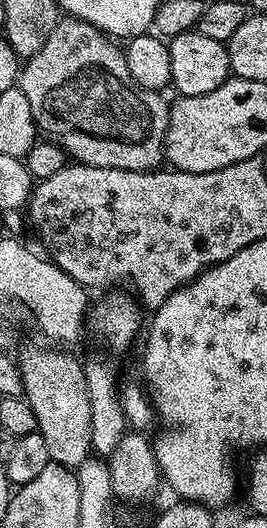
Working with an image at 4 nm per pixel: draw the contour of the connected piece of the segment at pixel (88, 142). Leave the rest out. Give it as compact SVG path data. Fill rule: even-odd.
M61 18L56 30L46 37L46 45L19 68L18 86L30 100L30 113L34 113L37 132L57 143L65 156L88 167L154 171L165 162L164 134L168 128L170 103L163 99L165 96L161 92L147 91L137 85L134 77L130 77L123 50L115 45L109 36L85 19Z

